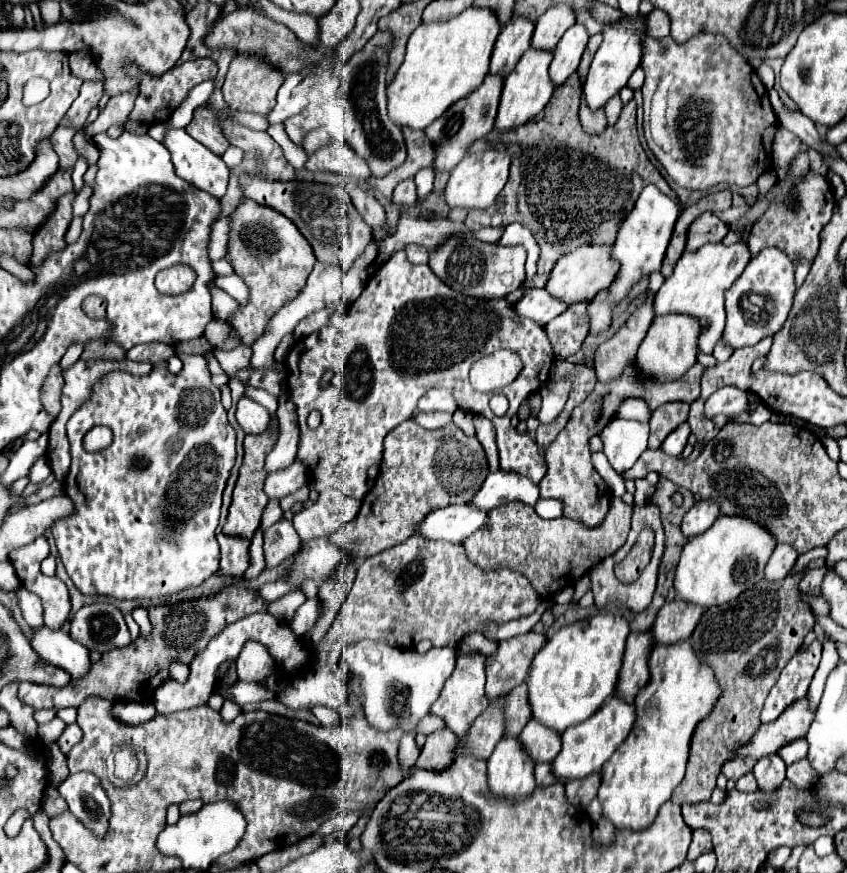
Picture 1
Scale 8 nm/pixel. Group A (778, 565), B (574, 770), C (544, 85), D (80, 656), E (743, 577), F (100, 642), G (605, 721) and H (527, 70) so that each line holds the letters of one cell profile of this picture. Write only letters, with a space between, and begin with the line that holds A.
A
B G
C H
D
E
F

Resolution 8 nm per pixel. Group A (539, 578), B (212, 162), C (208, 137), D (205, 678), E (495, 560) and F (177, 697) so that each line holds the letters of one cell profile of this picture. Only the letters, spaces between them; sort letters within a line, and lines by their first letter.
A E
B
C
D F

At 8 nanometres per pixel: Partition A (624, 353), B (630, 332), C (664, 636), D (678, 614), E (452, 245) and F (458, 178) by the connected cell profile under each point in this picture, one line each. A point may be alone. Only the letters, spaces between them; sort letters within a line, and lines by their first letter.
A B
C D
E
F

